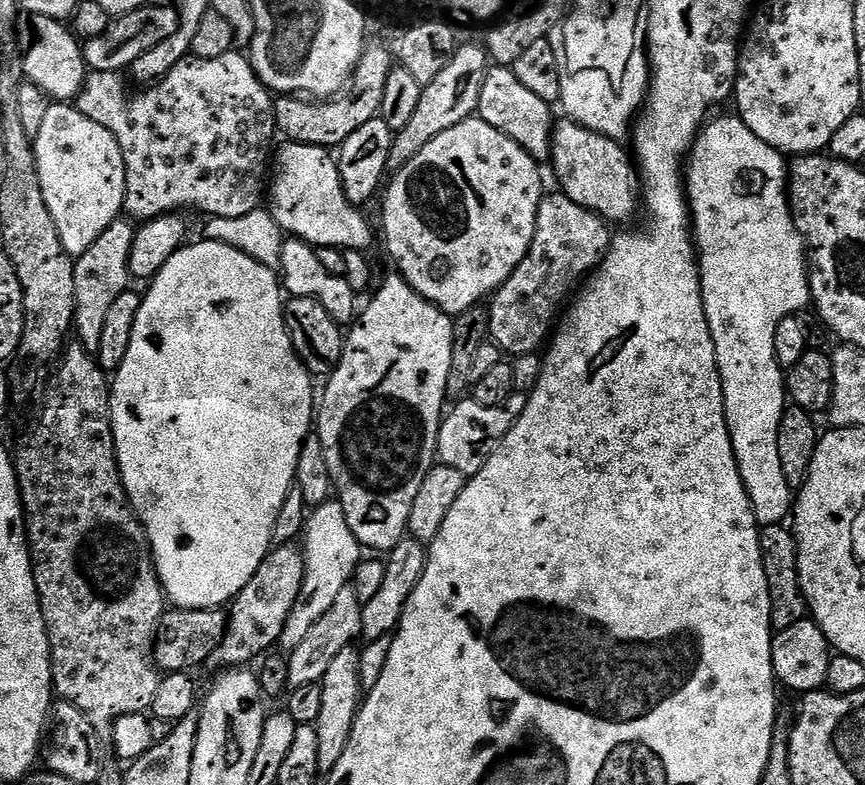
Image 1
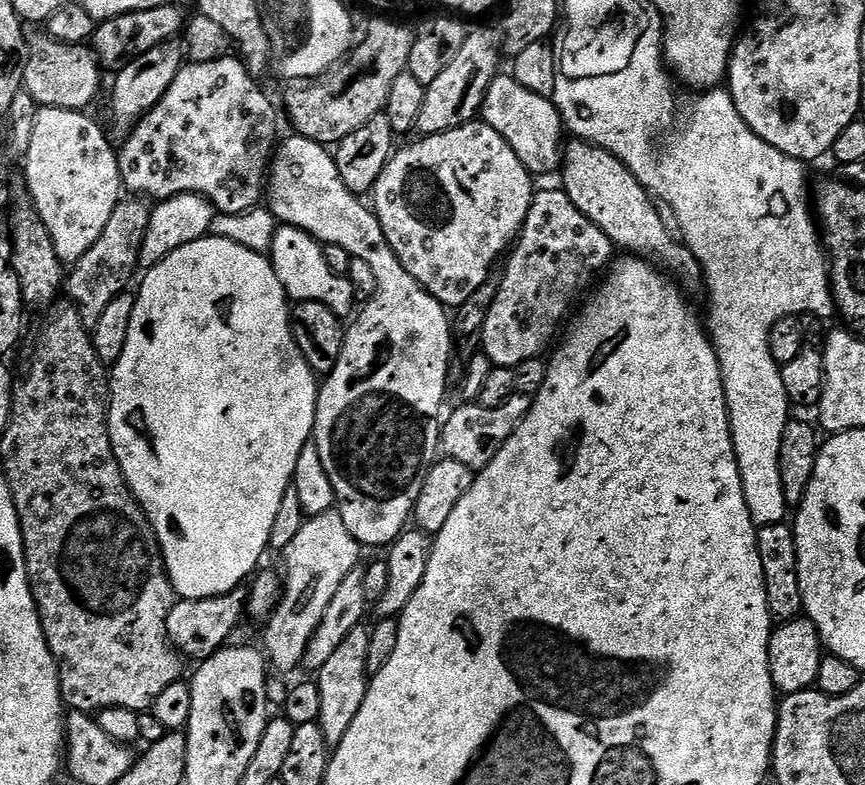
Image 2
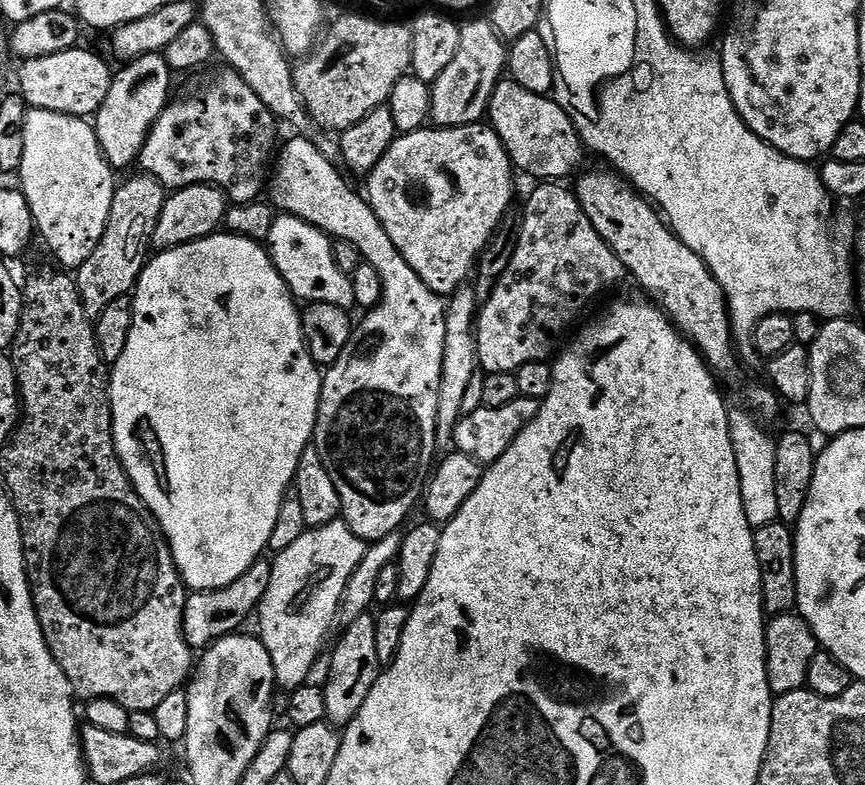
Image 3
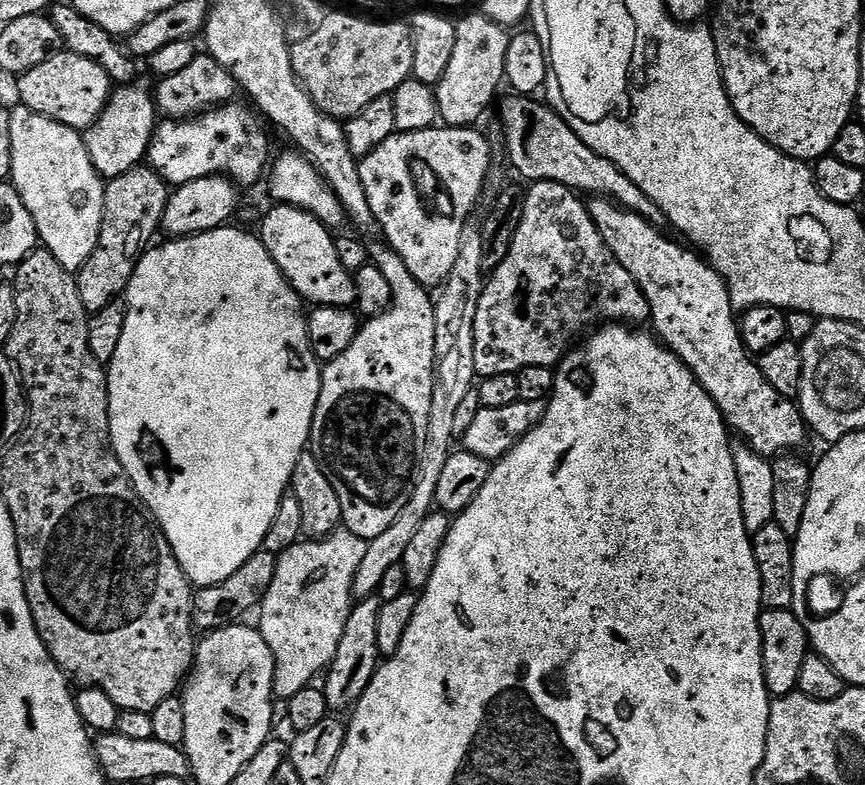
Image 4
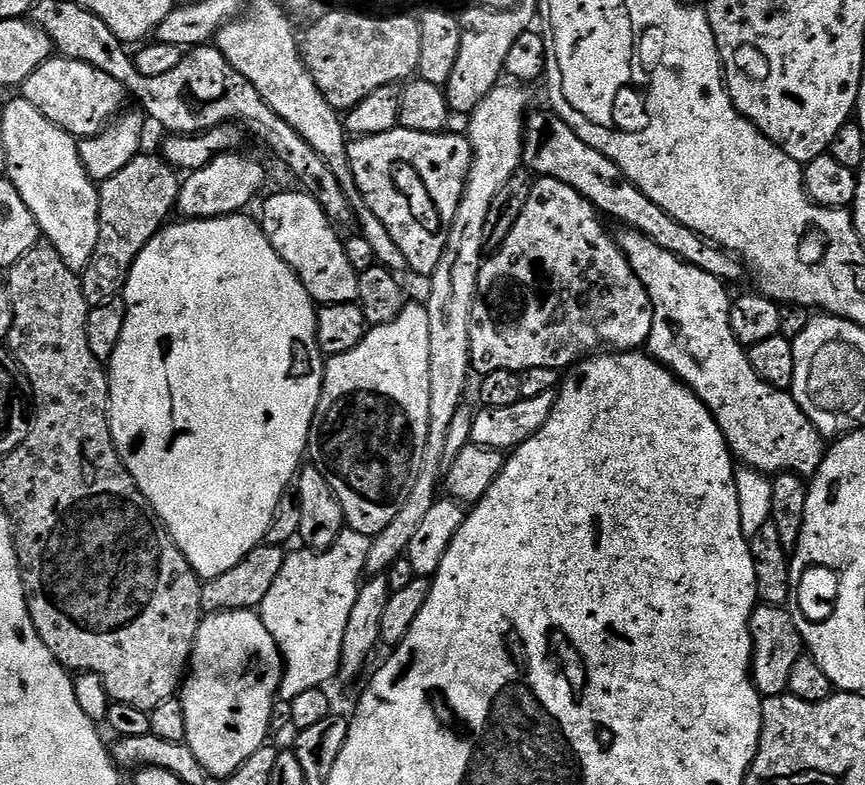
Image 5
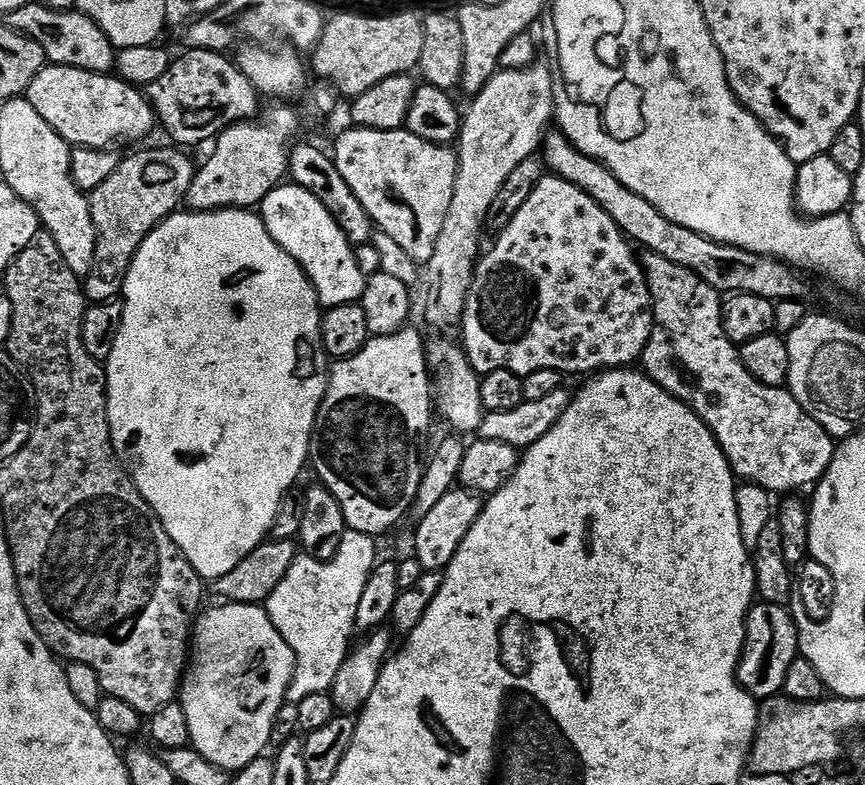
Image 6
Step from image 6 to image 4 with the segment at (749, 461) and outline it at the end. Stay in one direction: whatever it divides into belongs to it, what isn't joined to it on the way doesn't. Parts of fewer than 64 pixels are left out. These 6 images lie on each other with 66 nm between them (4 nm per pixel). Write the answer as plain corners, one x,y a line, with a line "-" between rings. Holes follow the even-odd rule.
603,198
589,199
587,206
588,213
594,218
594,226
598,226
598,234
602,234
602,242
606,242
606,246
610,246
610,254
614,254
614,258
618,258
618,262
622,262
622,266
630,274
630,278
634,278
634,282
638,282
642,294
646,294
646,302
650,306
650,324
656,327
654,332
660,343
671,350
692,371
694,378
698,378
698,382
704,387
706,394
710,394
710,398
714,398
718,410
724,415
724,423
728,425
729,429
735,435
737,432
740,435
739,439
747,444
749,448
769,458
775,458
781,454
788,454
796,450
796,447
804,440
804,432
806,433
804,416
801,414
795,399
778,394
778,390
774,390
774,386
770,386
770,382
766,382
766,378
762,378
762,370
760,369
759,363
754,359
753,353
746,350
746,346
740,337
738,312
737,309
732,307
732,299
728,293
728,283
712,269
711,264
708,263
703,255
697,254
691,247
688,247
689,249
679,248
670,237
664,236
668,234
656,228
649,220
642,218
638,213
630,212
628,209
622,208
619,204
614,203
613,200
605,200

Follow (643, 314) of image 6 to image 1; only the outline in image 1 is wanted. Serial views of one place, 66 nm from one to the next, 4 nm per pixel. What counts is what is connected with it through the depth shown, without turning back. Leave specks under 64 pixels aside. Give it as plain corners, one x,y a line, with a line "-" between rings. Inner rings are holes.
559,190
549,191
540,200
534,242
514,274
491,297
488,308
491,343
497,344
505,357
530,356
541,351
562,309
577,291
576,283
595,272
608,253
613,237
608,228
601,216
578,206

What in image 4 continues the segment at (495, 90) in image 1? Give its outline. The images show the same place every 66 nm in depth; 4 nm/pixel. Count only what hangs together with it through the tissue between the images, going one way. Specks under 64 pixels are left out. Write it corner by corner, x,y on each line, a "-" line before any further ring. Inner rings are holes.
508,94
508,97
504,101
502,100
499,101
499,104
501,103
500,120
504,123
504,140
508,143
508,160
516,167
518,175
525,176
528,182
538,180
558,182
562,186
571,188
577,194
592,192
588,194
596,198
613,200
620,207
626,208
630,212
636,212
642,218
646,218
658,229
664,230
669,227
666,214
662,214
660,207
654,202
650,202
650,198
646,193
638,190
638,186
634,186
634,182
630,182
630,178
626,178
626,174
622,174
622,170
618,170
618,166
614,166
614,162
596,155
594,150
590,150
590,146
586,146
586,142
582,142
579,134
558,115
555,108
547,103
544,103
545,105
539,104
539,99
519,94

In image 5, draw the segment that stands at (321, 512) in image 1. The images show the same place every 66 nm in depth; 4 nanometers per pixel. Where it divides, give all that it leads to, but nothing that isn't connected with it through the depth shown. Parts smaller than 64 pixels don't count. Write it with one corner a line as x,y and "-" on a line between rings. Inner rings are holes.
345,530
338,538
338,542
330,546
330,550
289,551
285,555
282,570
278,570
278,578
274,578
274,586
270,586
266,598
258,609
260,620
266,626
266,630
270,630
270,638
274,638
284,659
279,699
291,701
306,690
324,688
332,679
337,679
342,658
342,638
346,635
346,622
350,622
350,609
354,606
354,598
358,598
371,545
372,541
366,534

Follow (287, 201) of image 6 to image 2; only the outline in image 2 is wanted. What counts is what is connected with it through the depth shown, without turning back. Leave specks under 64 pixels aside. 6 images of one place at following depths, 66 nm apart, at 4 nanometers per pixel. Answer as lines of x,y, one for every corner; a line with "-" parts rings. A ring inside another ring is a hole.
287,226
277,227
276,238
270,259
276,265
276,272
280,275
289,301
322,302
322,306
334,310
334,314
341,318
351,317
357,311
358,301
354,286
350,286
347,276
339,276
334,274
334,270
330,270
330,262
326,262
324,245
320,241
304,235
301,228

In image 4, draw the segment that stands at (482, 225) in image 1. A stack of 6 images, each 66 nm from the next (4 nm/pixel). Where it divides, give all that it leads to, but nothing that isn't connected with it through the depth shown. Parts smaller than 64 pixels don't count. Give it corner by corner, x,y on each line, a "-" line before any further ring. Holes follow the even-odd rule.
433,126
417,132
396,132
359,161
366,202
370,202
374,218
378,218
383,239
396,251
398,258
406,262
406,270
414,274
421,286
443,285
458,260
468,215
475,210
484,192
484,183
492,168
492,148
487,138
476,131
480,130

